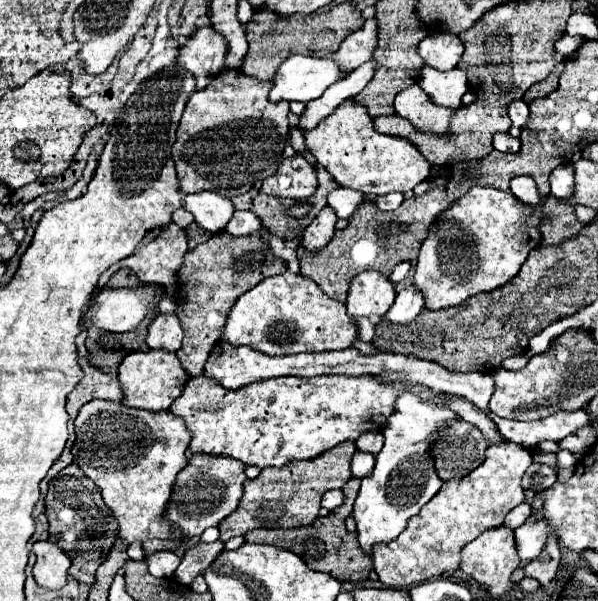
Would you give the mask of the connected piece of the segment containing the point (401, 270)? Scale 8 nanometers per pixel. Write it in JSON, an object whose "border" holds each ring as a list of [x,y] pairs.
{"border":[[[405,261],[400,263],[400,265],[396,265],[394,267],[394,271],[392,271],[392,283],[400,283],[400,281],[404,281],[404,279],[408,279],[408,271],[411,269],[411,264],[409,261]]]}

